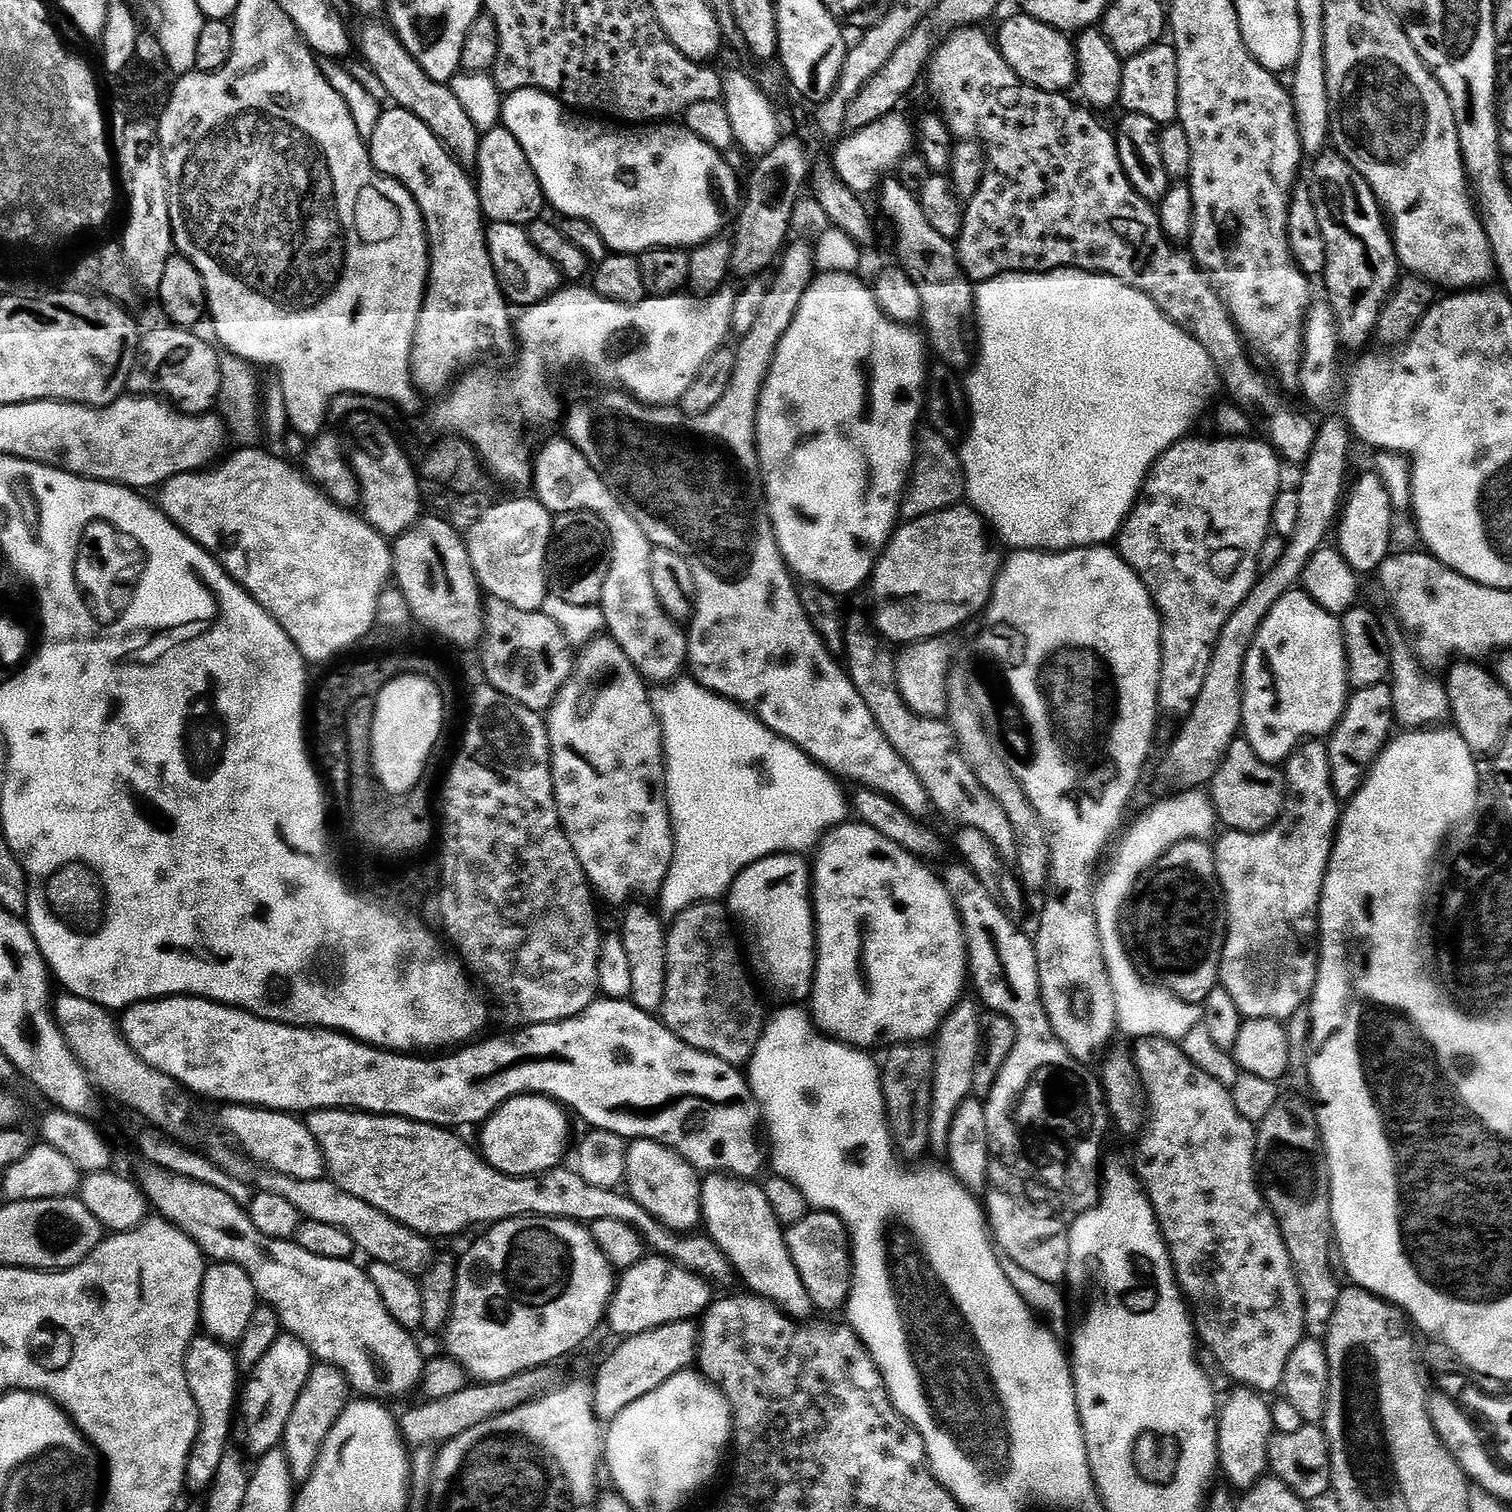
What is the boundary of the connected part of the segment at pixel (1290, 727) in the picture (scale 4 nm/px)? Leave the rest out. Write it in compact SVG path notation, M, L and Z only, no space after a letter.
M1288 591L1265 617L1244 663L1243 739L1262 762L1283 765L1302 744L1331 733L1349 695L1339 619L1322 610L1307 592Z

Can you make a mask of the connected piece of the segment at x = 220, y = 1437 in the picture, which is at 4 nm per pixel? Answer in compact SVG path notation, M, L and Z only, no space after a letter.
M207 1334L197 1335L193 1340L184 1359L184 1369L190 1394L194 1394L200 1415L200 1433L188 1459L186 1484L189 1489L200 1492L203 1488L213 1487L215 1476L224 1464L224 1451L228 1448L228 1435L232 1432L232 1411L236 1408L236 1383L242 1372L238 1367L237 1353Z

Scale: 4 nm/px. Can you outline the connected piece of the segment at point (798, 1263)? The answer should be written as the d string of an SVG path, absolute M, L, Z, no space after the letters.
M809 1211L802 1222L787 1229L786 1239L790 1258L802 1278L802 1286L812 1299L813 1309L836 1312L848 1303L848 1289L852 1283L850 1267L850 1241L848 1229L833 1212Z

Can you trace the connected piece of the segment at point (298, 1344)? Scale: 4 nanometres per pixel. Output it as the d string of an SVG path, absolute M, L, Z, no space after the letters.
M282 1334L270 1346L262 1361L264 1377L260 1380L260 1396L256 1400L256 1413L244 1424L244 1444L256 1458L265 1456L273 1448L281 1447L286 1422L290 1422L290 1414L294 1414L294 1402L298 1402L298 1394L302 1394L304 1380L310 1378L314 1357L312 1351L296 1336Z

